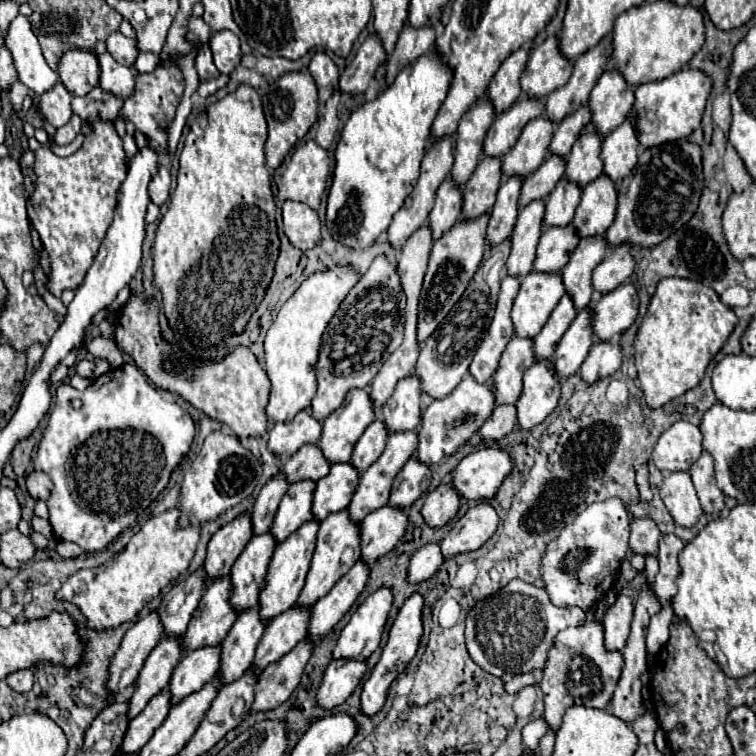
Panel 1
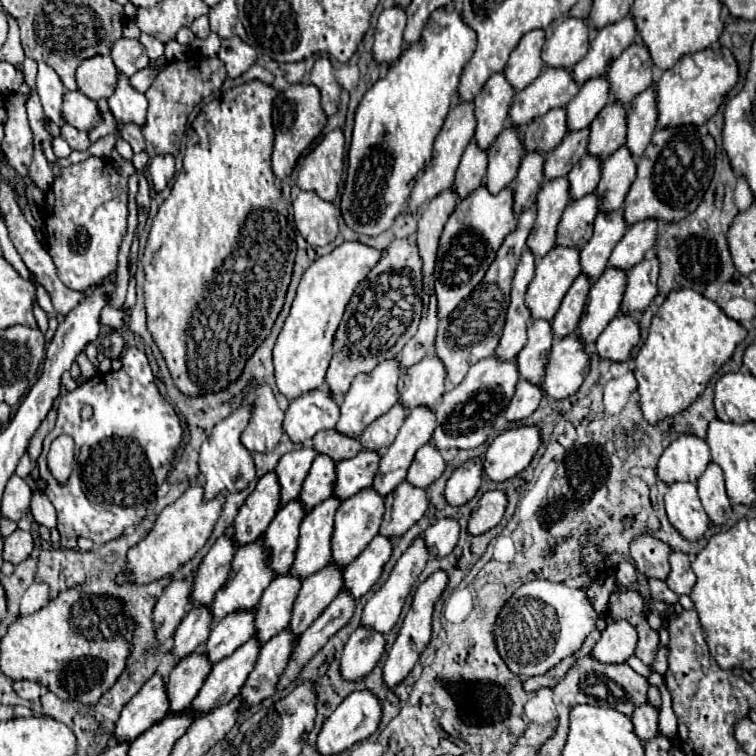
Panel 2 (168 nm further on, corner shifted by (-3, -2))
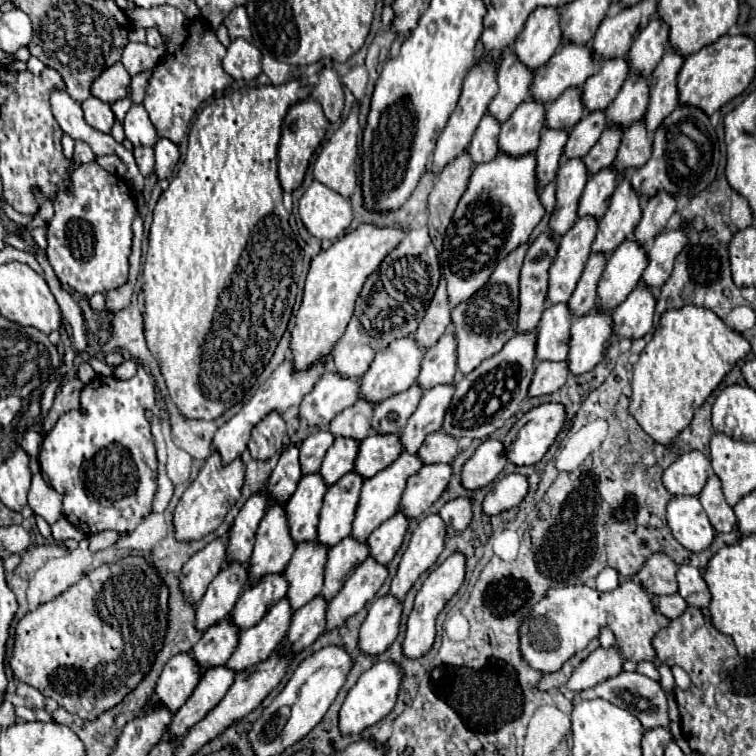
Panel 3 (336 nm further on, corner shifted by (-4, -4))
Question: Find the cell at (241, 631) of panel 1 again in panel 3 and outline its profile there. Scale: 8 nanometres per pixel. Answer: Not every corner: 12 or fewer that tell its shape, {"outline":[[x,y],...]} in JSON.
{"outline":[[302,543],[284,569],[292,611],[322,589],[326,547]]}

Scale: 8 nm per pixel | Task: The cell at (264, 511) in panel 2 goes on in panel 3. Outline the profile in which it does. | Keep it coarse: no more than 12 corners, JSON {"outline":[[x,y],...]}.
{"outline":[[298,447],[282,453],[264,489],[284,505],[300,477]]}

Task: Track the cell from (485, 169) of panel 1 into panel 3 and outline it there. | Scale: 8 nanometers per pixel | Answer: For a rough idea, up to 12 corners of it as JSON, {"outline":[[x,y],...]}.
{"outline":[[524,101],[500,127],[500,153],[538,149],[544,105]]}

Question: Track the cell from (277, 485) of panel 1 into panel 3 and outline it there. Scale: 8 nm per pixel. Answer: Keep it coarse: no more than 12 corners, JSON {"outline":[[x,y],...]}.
{"outline":[[326,429],[298,447],[302,475],[318,471],[334,437]]}

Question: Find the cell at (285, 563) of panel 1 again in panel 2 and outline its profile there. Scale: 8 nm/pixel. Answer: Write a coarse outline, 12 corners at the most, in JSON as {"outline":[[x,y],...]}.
{"outline":[[339,497],[315,505],[301,523],[291,573],[305,579],[331,559]]}

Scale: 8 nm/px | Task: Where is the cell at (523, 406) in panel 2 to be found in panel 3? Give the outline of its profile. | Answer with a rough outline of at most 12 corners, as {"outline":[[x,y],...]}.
{"outline":[[566,361],[536,363],[528,397],[558,391],[568,379]]}

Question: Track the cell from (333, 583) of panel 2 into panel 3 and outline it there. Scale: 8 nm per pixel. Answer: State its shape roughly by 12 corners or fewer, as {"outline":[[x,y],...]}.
{"outline":[[342,539],[328,551],[320,595],[332,601],[368,559],[366,543]]}

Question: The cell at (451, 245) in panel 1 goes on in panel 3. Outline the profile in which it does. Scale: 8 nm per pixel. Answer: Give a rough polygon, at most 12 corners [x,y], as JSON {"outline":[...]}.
{"outline":[[534,153],[474,167],[440,253],[452,309],[542,219]]}

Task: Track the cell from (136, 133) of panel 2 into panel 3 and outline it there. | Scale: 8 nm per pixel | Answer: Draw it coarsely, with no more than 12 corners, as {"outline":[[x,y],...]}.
{"outline":[[134,147],[140,173],[148,177],[154,171],[154,149]]}

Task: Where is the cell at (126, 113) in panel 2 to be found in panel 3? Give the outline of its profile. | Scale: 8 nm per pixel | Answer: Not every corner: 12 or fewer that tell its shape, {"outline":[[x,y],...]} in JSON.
{"outline":[[142,105],[124,117],[126,139],[132,145],[154,147],[158,135]]}

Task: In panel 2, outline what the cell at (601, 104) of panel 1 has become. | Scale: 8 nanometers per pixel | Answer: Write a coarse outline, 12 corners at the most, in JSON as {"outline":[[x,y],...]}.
{"outline":[[641,43],[611,65],[611,93],[629,105],[653,83],[653,61]]}

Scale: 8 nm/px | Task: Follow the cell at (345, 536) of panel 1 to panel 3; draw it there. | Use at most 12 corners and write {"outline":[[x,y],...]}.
{"outline":[[400,455],[364,481],[352,521],[356,541],[398,511],[406,479],[422,463]]}

